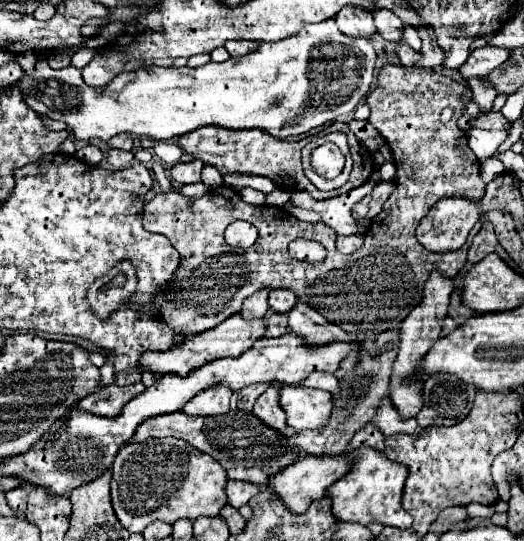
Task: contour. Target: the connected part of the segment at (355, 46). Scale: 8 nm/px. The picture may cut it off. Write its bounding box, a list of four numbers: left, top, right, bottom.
[19,19,375,141]

